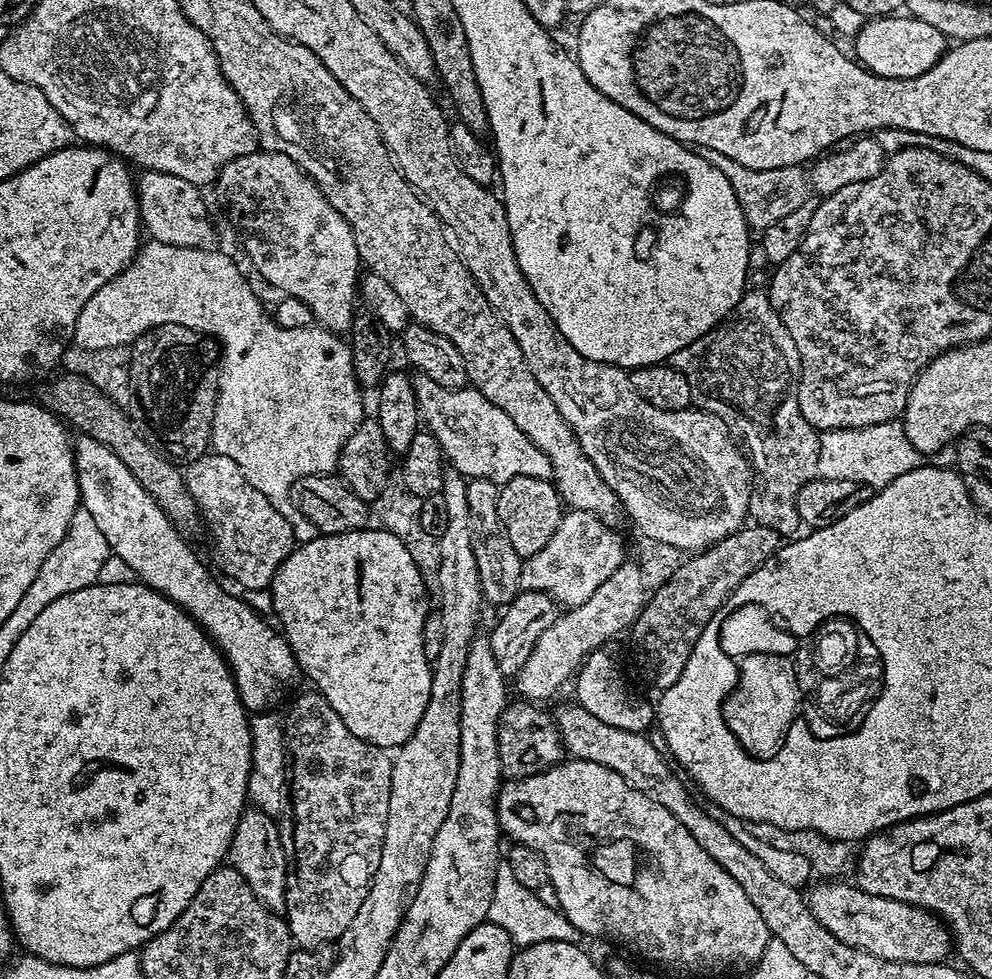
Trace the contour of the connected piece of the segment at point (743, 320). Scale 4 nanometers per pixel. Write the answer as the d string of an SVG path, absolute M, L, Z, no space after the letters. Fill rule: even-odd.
M745 291L738 306L734 306L725 320L702 334L702 338L690 342L690 346L678 350L672 355L670 363L673 368L686 374L693 405L722 418L729 432L746 449L754 473L749 517L759 527L774 530L782 538L795 537L802 528L796 505L798 490L802 490L806 482L817 479L820 438L817 429L812 428L806 418L802 418L802 410L798 406L797 381L794 379L794 370L800 367L798 346L794 346L794 338L790 338L790 330L786 330L782 318L774 310L767 291Z

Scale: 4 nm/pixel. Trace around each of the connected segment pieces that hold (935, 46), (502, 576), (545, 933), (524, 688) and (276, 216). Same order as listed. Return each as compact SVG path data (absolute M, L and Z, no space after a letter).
M907 14L875 17L863 24L854 40L853 53L876 76L899 80L917 77L936 65L948 49L948 39L940 30Z
M486 478L469 479L466 486L466 499L470 505L470 530L474 542L474 558L478 562L478 578L484 591L485 601L490 605L507 606L512 599L519 596L522 558L510 546L510 538L506 538L506 530L502 526L502 518L498 518L498 498L501 485L490 482Z
M501 862L494 878L494 898L490 898L487 923L502 926L510 934L513 945L528 948L538 942L570 942L580 944L582 934L570 918L566 918L559 907L547 904L540 892L531 892L510 870L506 862Z
M626 560L612 573L594 594L578 607L569 607L557 615L534 646L530 658L514 677L516 688L528 702L548 700L564 683L575 677L583 659L592 651L601 649L608 640L631 627L636 616L647 603L648 587L643 580L640 565Z
M257 150L246 154L242 158L234 158L230 162L226 162L226 166L216 177L214 181L214 189L216 188L216 196L224 203L224 212L232 219L234 227L240 231L240 236L244 239L244 252L248 255L250 263L256 267L256 272L269 284L272 288L277 288L277 293L293 296L306 304L312 311L313 321L319 327L328 329L329 332L344 334L351 329L352 317L354 315L354 307L352 308L351 300L358 292L358 277L362 272L360 263L360 255L358 254L358 246L354 242L354 234L350 230L350 226L342 218L342 214L338 214L338 210L334 210L334 206L330 206L330 202L322 194L322 190L305 174L298 165L290 158L286 158L286 154L281 152L265 152Z

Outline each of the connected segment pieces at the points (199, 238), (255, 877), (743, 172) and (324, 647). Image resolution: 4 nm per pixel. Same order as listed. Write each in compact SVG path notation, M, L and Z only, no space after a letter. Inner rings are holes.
M144 170L139 175L135 177L134 187L143 231L151 239L170 246L211 249L216 232L208 217L208 204L200 193L203 191L197 185L186 182L186 178L174 178L174 174Z
M245 807L238 818L238 826L234 830L234 838L228 847L227 859L246 878L250 890L271 912L280 914L284 910L286 898L286 878L288 877L288 856L284 853L284 845L274 827L273 819L259 808Z
M699 149L702 158L710 162L720 173L730 178L730 186L734 186L734 198L738 198L738 206L742 206L744 221L749 229L763 230L774 226L774 222L790 215L793 210L802 206L810 198L810 176L801 165L782 166L774 170L754 170L750 166L742 166L742 162L734 162L734 158L726 158L726 154L718 154L718 150Z
M365 526L355 532L339 532L333 536L316 534L303 541L299 546L293 547L289 556L278 566L270 585L272 594L272 612L280 619L279 627L288 639L288 645L300 664L301 673L313 680L315 691L326 698L326 702L340 715L342 722L346 722L346 730L367 744L373 744L385 750L395 750L406 743L414 734L422 714L426 710L426 702L430 698L430 682L432 669L428 655L422 646L422 626L428 616L430 605L424 601L426 589L419 566L411 557L409 548L392 533L385 532L377 526Z

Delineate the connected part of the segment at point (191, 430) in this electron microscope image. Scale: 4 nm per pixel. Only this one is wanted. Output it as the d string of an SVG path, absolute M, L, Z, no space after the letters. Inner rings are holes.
M158 325L138 336L130 347L129 378L135 403L144 415L144 439L177 465L193 464L212 443L216 393L220 391L216 340L186 326Z

